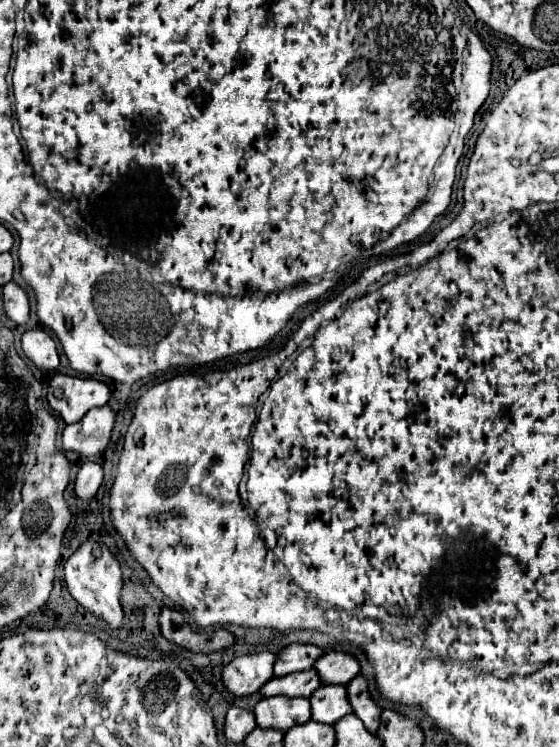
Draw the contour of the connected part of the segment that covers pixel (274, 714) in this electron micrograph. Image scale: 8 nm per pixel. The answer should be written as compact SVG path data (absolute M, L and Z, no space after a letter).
M268 697L262 699L254 707L256 723L262 729L278 729L278 731L288 731L294 725L310 721L310 711L308 711L308 699L288 699L288 697Z

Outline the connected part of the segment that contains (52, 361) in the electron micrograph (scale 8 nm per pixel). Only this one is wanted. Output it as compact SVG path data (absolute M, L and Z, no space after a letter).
M28 329L22 335L22 351L40 371L54 371L60 363L56 343L42 329Z

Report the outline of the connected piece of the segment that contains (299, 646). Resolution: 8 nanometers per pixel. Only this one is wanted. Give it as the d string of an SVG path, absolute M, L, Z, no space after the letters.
M292 643L288 647L284 647L278 655L276 655L276 663L274 663L274 675L288 675L288 673L296 673L296 671L304 671L308 667L312 667L316 663L316 659L322 655L324 651L316 645L308 645L308 643Z

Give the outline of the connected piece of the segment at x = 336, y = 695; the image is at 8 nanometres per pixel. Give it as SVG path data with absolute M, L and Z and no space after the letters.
M320 685L310 697L310 707L312 707L312 721L328 725L334 725L338 719L352 713L352 707L348 707L346 687Z

